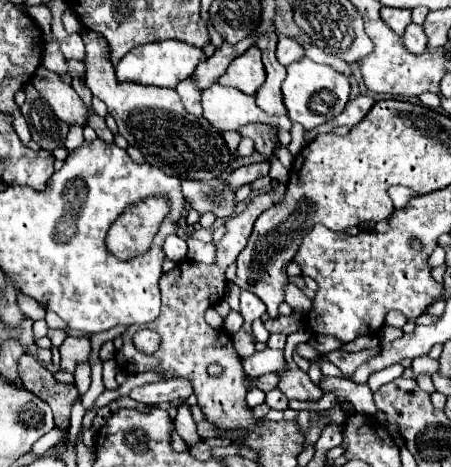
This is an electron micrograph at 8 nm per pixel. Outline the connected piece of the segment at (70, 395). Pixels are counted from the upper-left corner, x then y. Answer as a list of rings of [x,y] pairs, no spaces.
[[[32,355],[20,357],[18,371],[22,375],[24,387],[52,407],[56,427],[66,429],[70,425],[70,407],[78,399],[76,385],[56,381],[54,375]]]

